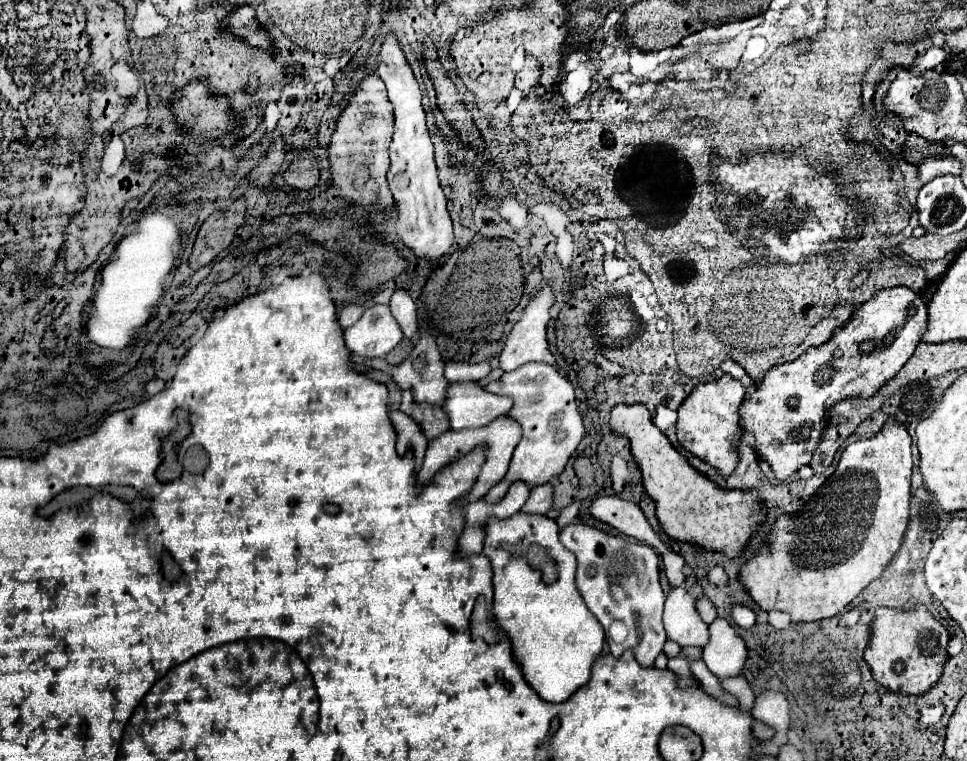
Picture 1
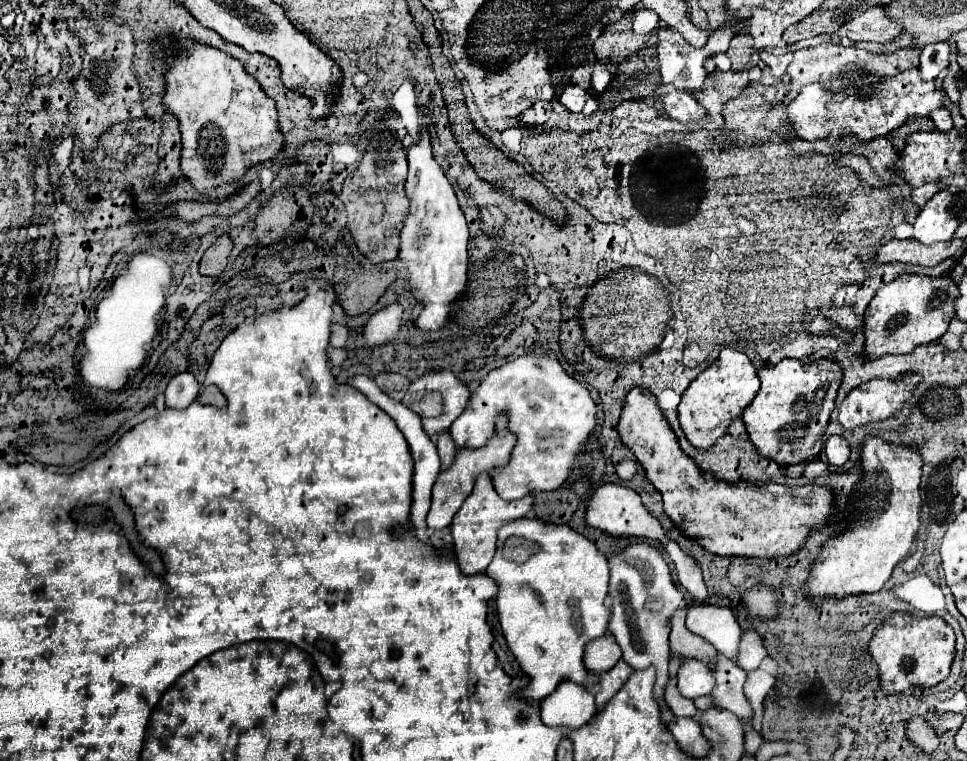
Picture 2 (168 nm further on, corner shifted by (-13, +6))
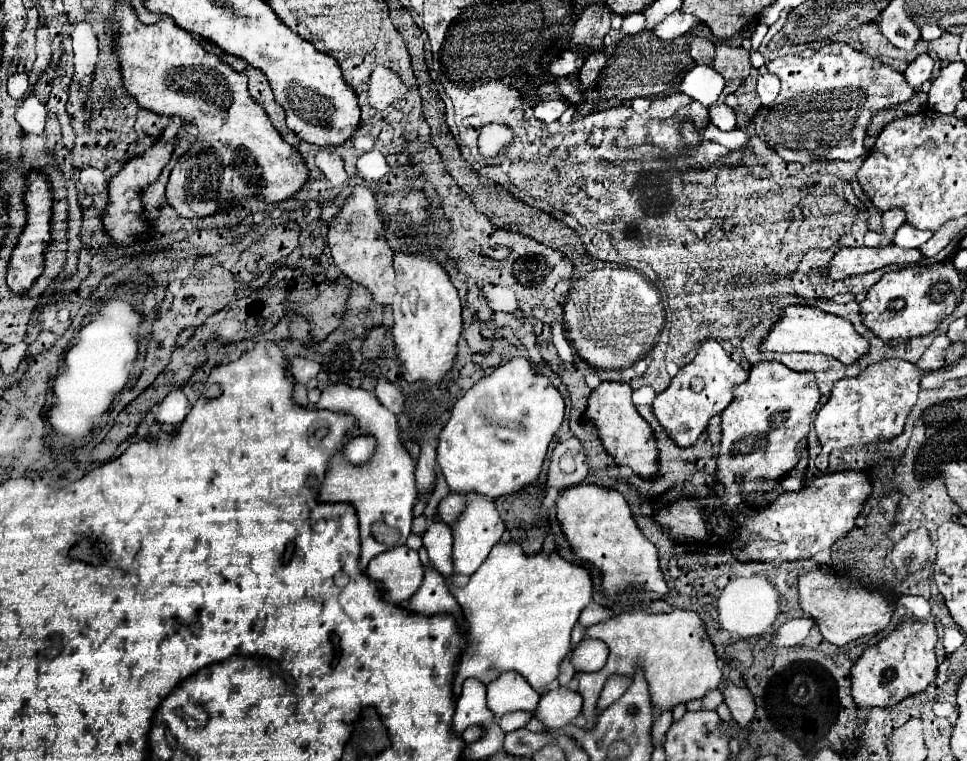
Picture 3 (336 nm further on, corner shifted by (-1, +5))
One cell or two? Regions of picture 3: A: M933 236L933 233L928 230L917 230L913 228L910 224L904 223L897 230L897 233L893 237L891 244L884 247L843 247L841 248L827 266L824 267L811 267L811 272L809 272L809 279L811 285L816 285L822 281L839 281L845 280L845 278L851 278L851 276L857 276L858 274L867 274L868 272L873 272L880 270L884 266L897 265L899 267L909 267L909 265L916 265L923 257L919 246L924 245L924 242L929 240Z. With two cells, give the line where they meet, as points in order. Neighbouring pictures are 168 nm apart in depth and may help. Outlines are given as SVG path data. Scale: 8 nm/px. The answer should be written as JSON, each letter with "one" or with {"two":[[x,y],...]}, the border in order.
{"A":{"two":[[892,243],[903,248],[917,249]]}}

